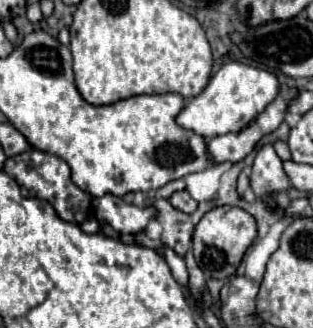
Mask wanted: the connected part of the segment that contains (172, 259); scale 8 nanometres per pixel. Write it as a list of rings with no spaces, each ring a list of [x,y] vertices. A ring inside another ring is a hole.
[[[164,247],[164,259],[166,259],[166,263],[168,263],[174,279],[184,287],[184,293],[186,293],[186,297],[190,299],[190,293],[188,293],[188,271],[186,271],[184,259],[182,259],[180,255],[176,255],[176,253],[174,253],[172,249],[168,249],[168,247]]]

